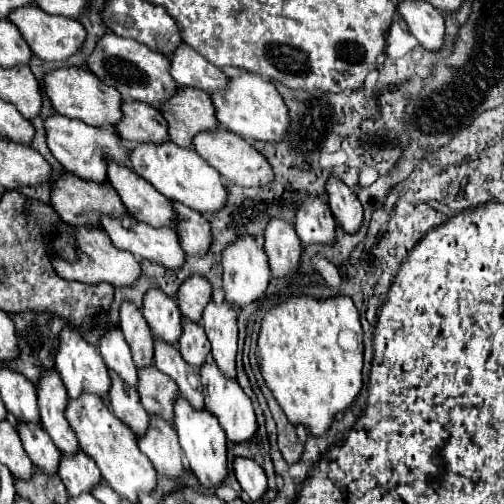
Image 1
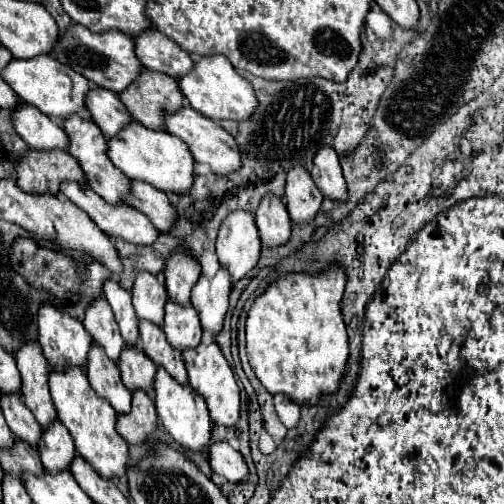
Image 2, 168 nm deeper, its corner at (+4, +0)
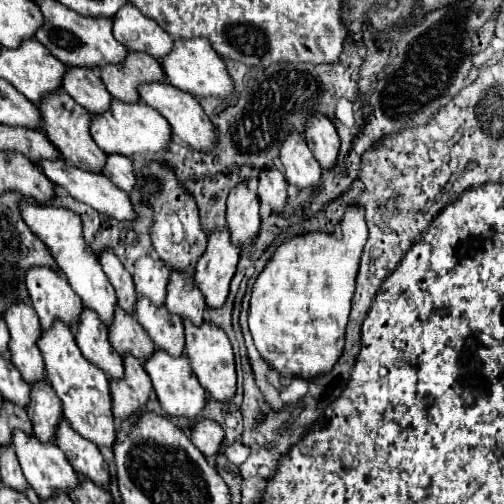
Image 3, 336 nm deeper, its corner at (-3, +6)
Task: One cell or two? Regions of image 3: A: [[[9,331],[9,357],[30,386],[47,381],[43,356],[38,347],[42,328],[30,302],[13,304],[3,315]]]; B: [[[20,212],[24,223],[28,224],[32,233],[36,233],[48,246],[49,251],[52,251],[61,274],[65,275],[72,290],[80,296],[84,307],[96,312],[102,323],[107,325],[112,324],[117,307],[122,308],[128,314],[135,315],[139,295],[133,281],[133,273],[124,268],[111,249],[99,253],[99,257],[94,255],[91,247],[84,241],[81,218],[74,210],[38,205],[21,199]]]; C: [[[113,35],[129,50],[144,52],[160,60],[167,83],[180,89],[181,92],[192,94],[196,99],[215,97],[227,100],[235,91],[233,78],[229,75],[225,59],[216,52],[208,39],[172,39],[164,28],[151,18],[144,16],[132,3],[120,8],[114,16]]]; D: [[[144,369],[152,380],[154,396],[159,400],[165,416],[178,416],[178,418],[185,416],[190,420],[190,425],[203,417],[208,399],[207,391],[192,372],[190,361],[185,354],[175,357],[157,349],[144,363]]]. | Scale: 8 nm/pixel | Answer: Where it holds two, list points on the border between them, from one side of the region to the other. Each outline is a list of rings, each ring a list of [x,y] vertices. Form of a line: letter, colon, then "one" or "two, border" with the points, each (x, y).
A: one
B: two, border (99, 257), (98, 261), (101, 270), (115, 291), (117, 306)
C: two, border (175, 39), (172, 42), (171, 50), (161, 61)
D: one

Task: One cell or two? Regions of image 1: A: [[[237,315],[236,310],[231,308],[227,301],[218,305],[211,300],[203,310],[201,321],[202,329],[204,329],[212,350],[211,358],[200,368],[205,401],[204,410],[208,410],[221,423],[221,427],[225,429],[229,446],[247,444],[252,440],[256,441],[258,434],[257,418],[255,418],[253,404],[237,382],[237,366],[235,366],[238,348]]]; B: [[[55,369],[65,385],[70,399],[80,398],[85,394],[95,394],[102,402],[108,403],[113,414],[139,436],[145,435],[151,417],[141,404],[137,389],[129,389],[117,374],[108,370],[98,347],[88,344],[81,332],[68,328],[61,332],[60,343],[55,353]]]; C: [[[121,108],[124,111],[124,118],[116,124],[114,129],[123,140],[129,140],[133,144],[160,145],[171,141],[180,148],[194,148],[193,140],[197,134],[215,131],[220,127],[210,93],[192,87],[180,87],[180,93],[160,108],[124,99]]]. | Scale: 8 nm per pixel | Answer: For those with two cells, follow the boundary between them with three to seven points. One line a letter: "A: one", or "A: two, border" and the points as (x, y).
A: two, border (211, 357), (217, 368), (226, 377), (236, 381)
B: two, border (109, 370), (108, 374), (111, 383), (108, 402)
C: two, border (159, 109), (166, 119), (170, 140)

